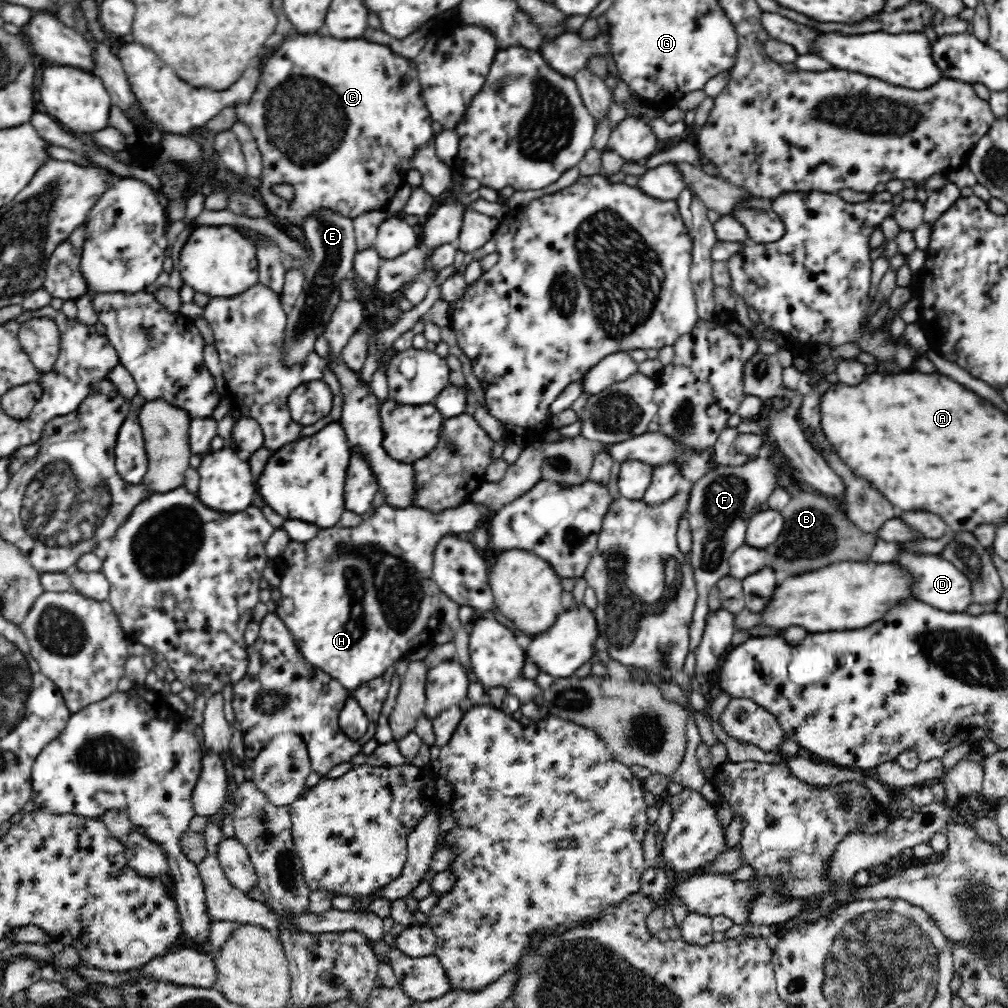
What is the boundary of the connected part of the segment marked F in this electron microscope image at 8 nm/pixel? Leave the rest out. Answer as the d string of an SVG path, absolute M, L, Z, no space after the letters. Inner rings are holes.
M766 453L742 465L720 465L692 484L688 494L686 515L692 531L690 564L693 568L697 598L689 626L690 650L696 651L701 644L706 614L710 611L707 601L710 589L721 578L729 575L730 555L739 546L746 544L745 534L749 520L760 510L764 510L762 504L776 489L774 466L776 459L772 459Z

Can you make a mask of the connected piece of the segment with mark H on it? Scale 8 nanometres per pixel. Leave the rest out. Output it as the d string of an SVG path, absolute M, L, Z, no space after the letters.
M464 502L460 506L453 509L446 509L438 514L432 513L425 508L410 507L405 509L394 509L386 504L377 509L377 511L371 516L364 516L363 522L356 527L346 528L334 525L332 528L323 528L319 535L316 535L312 540L305 543L299 543L296 541L290 541L288 548L279 557L279 572L280 572L280 594L281 597L277 601L277 615L284 621L284 624L288 627L288 630L292 633L300 653L304 655L304 659L326 672L332 679L342 684L342 687L347 689L348 698L340 711L340 714L344 714L344 718L340 716L338 720L368 720L366 713L362 710L362 707L358 704L353 693L366 682L374 680L378 676L383 676L386 672L390 672L394 662L400 658L404 658L412 650L416 649L419 645L424 645L429 641L432 636L433 624L438 621L438 593L441 591L436 581L433 579L433 554L438 544L438 540L444 536L444 534L460 534L462 536L470 536L484 520L488 520L490 516L490 510L484 505L472 502Z

